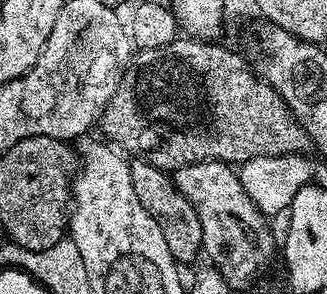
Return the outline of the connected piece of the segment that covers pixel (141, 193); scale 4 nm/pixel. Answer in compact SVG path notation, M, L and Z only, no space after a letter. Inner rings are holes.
M142 159L132 160L130 166L129 179L133 179L133 192L147 214L157 219L157 227L161 227L161 235L165 235L165 243L169 246L169 255L173 255L177 263L191 261L195 256L200 256L203 253L201 219L193 203L189 203L185 195L181 195L175 185L174 176L168 170L159 169L153 163Z

